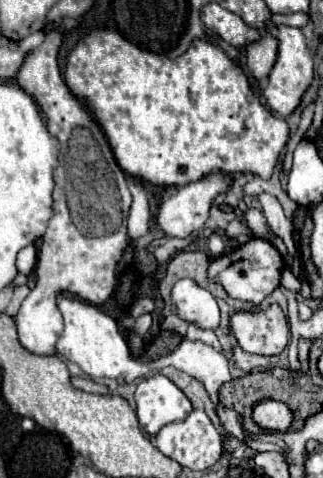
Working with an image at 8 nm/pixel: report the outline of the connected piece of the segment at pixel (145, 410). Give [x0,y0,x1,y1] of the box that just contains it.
[135,374,193,436]

